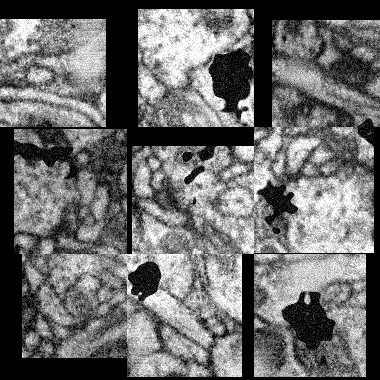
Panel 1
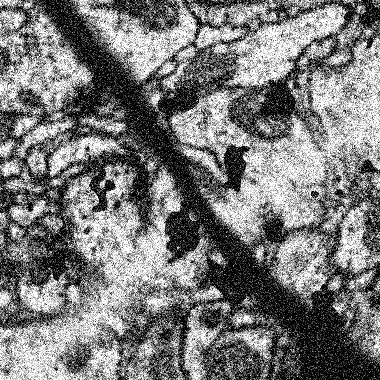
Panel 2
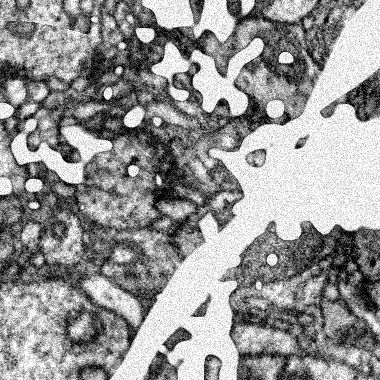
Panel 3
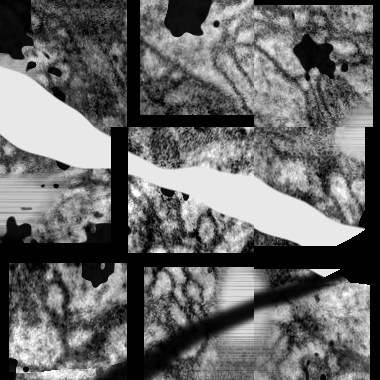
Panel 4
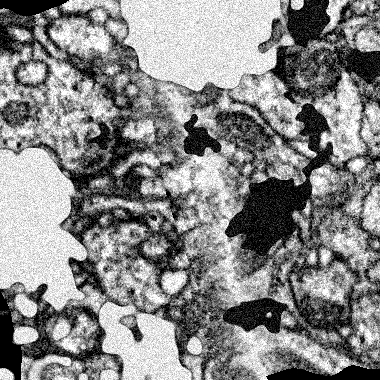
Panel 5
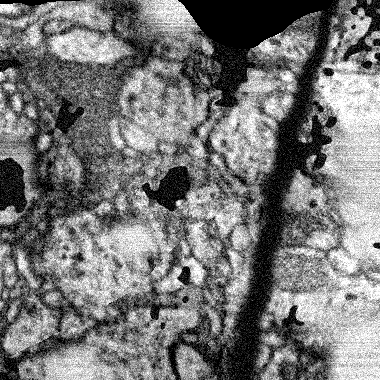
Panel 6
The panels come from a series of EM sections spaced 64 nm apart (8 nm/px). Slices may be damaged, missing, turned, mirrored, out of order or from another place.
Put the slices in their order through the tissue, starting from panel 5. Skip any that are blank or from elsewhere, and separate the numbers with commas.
5, 2, 3, 1, 4, 6

